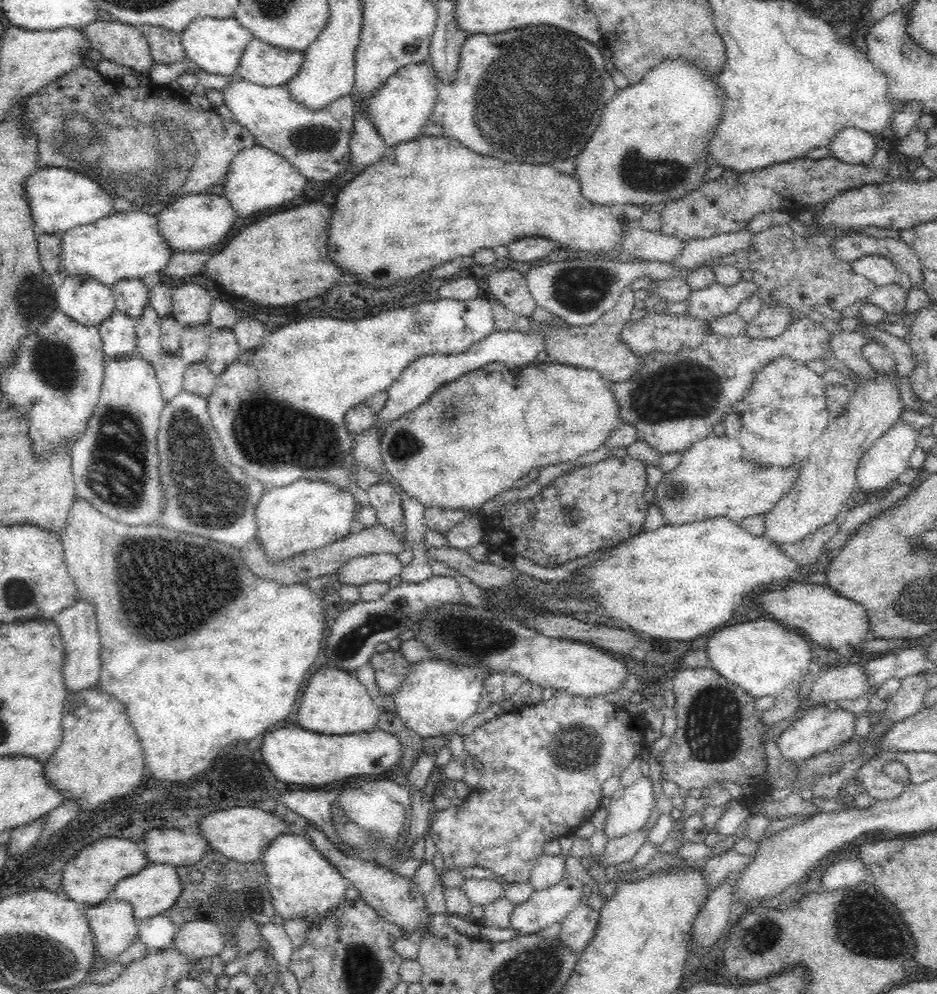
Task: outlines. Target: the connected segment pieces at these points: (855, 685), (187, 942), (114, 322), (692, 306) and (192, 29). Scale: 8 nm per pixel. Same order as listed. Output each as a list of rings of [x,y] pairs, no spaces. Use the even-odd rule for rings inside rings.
[[[861,663],[830,665],[816,671],[816,681],[802,702],[803,708],[813,705],[833,705],[837,700],[854,700],[871,691],[868,673]]]
[[[212,921],[184,922],[174,936],[174,948],[183,954],[201,959],[217,956],[225,946],[222,929]]]
[[[114,308],[113,312],[96,328],[103,341],[103,352],[108,360],[116,361],[135,352],[137,337],[135,334],[138,320],[126,316]]]
[[[742,280],[730,286],[714,283],[700,290],[693,290],[688,295],[688,298],[685,299],[685,303],[688,305],[688,308],[684,315],[692,321],[700,321],[702,323],[709,324],[720,315],[735,312],[745,298],[756,294],[757,286],[752,280]]]
[[[234,16],[232,18],[204,17],[190,21],[181,35],[181,48],[185,52],[187,60],[196,64],[200,69],[210,74],[223,74],[226,78],[236,74],[241,54],[253,34],[245,29]]]

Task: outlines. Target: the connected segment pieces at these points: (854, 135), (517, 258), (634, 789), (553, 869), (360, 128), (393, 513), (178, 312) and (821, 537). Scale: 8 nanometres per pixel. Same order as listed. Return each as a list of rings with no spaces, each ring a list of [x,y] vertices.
[[[856,127],[837,130],[825,145],[833,160],[848,165],[867,165],[877,147],[872,134]]]
[[[529,236],[528,238],[518,239],[507,246],[508,258],[514,264],[528,265],[540,258],[543,259],[557,248],[558,246],[554,241],[542,236]]]
[[[644,775],[621,789],[616,799],[608,807],[609,814],[603,829],[609,840],[641,830],[656,806],[652,781]]]
[[[542,854],[532,868],[529,881],[534,890],[539,891],[558,884],[567,874],[566,857],[561,854]]]
[[[360,112],[355,114],[355,128],[350,132],[350,138],[350,166],[364,170],[367,166],[378,162],[388,151],[377,130],[373,128],[372,121],[362,116]]]
[[[380,480],[367,489],[369,504],[376,511],[377,521],[396,535],[405,532],[402,501],[394,484]]]
[[[191,282],[173,288],[171,316],[186,327],[209,324],[209,312],[214,298],[206,288]]]
[[[835,521],[829,522],[802,540],[793,543],[780,543],[777,547],[799,566],[815,564],[823,552],[825,544],[838,533],[839,525]]]

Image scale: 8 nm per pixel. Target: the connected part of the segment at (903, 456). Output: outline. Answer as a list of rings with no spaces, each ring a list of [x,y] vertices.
[[[900,420],[887,433],[876,440],[858,464],[855,473],[855,490],[877,495],[883,494],[889,487],[894,486],[899,476],[909,468],[910,456],[917,447],[918,433],[920,431]]]

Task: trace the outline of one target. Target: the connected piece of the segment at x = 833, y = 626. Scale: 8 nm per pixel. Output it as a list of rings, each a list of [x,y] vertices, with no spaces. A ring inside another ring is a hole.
[[[800,582],[798,584],[786,584],[786,588],[780,590],[764,590],[760,592],[754,602],[760,606],[760,610],[772,614],[776,620],[782,623],[800,628],[812,643],[819,644],[820,648],[834,648],[840,650],[847,646],[848,650],[857,650],[868,640],[868,621],[865,616],[864,606],[845,598],[832,590],[832,587],[822,584],[810,584]]]

